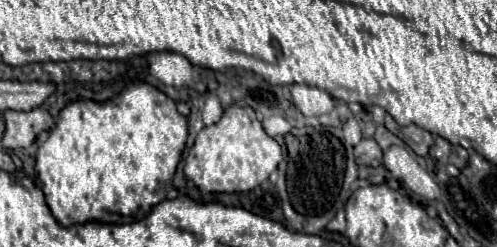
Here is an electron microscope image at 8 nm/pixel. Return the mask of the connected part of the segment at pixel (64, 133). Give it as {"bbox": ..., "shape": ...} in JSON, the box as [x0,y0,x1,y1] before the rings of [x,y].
{"bbox":[36,81,188,225],"shape":[[[136,81],[136,83],[130,83],[124,91],[120,91],[118,95],[114,95],[112,99],[108,101],[92,101],[92,99],[78,99],[78,101],[72,101],[68,103],[58,119],[56,119],[56,127],[50,131],[50,137],[40,145],[38,153],[36,153],[36,177],[38,177],[38,183],[40,183],[40,189],[44,191],[44,197],[46,197],[46,203],[52,211],[52,215],[58,219],[58,223],[62,225],[76,225],[76,223],[86,223],[86,221],[102,221],[102,223],[130,223],[130,221],[136,221],[136,219],[142,219],[152,205],[160,203],[166,199],[168,191],[172,189],[172,177],[176,173],[178,167],[178,161],[182,157],[182,151],[184,151],[184,145],[186,145],[186,139],[188,139],[188,119],[184,115],[178,113],[176,109],[176,103],[174,99],[170,99],[168,95],[164,95],[160,89],[148,85],[148,83],[142,83],[142,81]]]}

